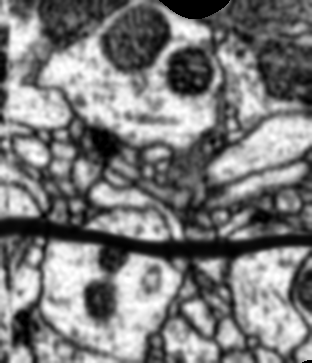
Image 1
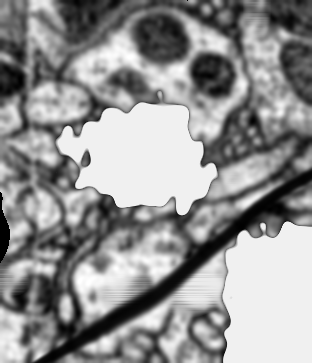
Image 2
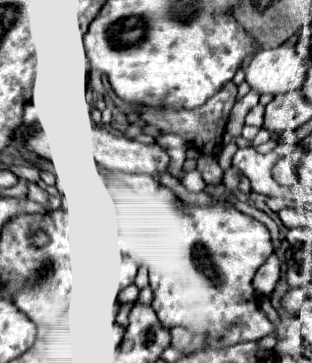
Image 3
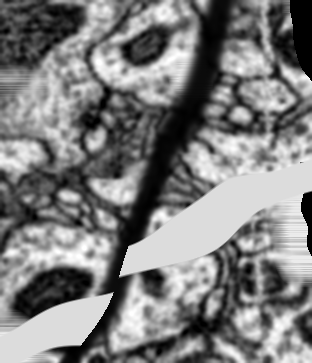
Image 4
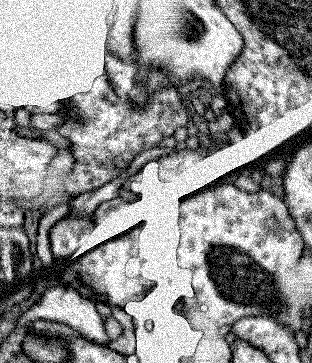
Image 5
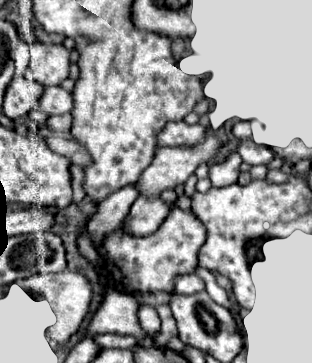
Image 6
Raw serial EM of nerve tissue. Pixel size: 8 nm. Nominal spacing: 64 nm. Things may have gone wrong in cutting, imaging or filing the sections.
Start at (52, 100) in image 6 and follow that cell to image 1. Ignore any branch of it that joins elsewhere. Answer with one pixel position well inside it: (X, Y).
(60, 150)

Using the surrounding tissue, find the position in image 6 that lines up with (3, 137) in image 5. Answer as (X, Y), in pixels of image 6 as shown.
(32, 147)

